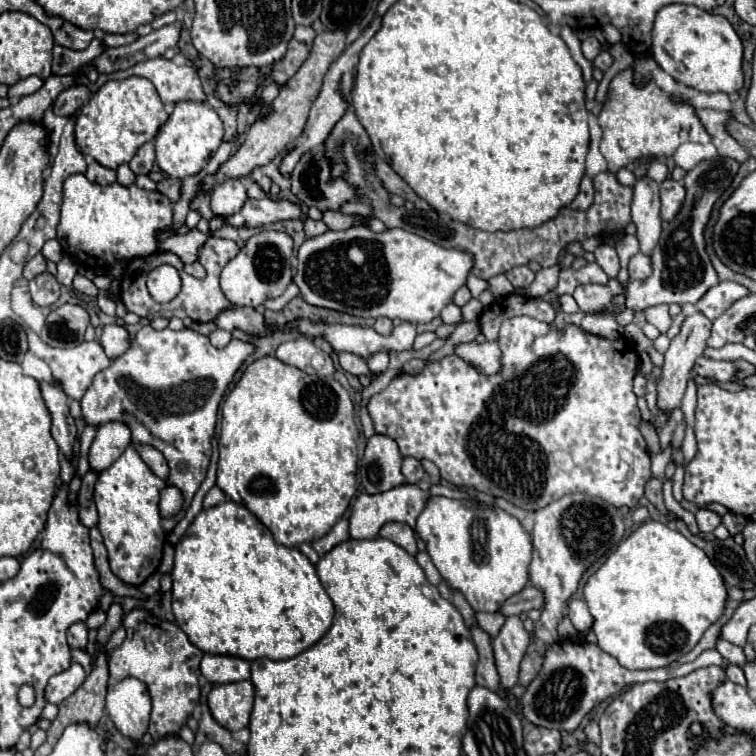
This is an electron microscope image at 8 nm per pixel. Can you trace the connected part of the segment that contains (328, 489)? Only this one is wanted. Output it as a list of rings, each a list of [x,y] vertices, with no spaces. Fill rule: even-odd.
[[[264,356],[260,360],[254,360],[242,374],[242,378],[238,380],[238,384],[234,386],[234,390],[226,396],[224,406],[222,406],[222,424],[220,424],[220,440],[218,440],[218,478],[216,478],[216,486],[236,504],[246,506],[256,518],[260,518],[260,522],[264,522],[264,526],[268,526],[268,530],[272,532],[274,540],[282,546],[300,546],[302,542],[312,542],[322,538],[346,512],[350,500],[354,498],[358,486],[356,486],[356,422],[354,422],[354,406],[350,400],[350,394],[346,392],[346,388],[334,380],[332,376],[328,378],[318,378],[318,376],[310,376],[304,374],[302,370],[298,370],[296,366],[288,366],[284,362],[280,362],[274,356]]]

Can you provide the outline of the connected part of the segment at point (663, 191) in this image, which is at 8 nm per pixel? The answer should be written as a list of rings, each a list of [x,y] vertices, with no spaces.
[[[672,178],[660,184],[660,200],[662,200],[662,218],[672,220],[684,202],[684,184]]]

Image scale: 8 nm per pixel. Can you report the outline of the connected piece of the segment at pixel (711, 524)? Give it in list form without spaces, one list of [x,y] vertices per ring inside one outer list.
[[[700,508],[700,510],[696,512],[696,522],[698,522],[698,528],[700,528],[702,532],[712,532],[712,530],[722,522],[722,518],[720,518],[716,512],[712,512],[712,510]]]

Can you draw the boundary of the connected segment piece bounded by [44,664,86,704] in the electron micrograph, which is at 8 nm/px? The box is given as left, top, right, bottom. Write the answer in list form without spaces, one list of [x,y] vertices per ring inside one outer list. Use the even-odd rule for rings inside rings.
[[[72,664],[68,670],[60,672],[60,674],[54,674],[50,680],[48,680],[48,686],[46,686],[46,702],[50,704],[60,704],[62,700],[66,700],[86,678],[86,672],[82,670],[80,664]]]

